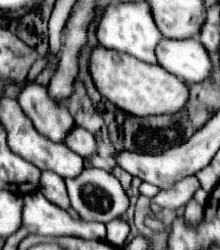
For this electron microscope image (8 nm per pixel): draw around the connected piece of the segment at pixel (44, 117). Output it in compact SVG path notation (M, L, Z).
M26 81L18 95L18 103L42 135L46 135L50 141L64 143L64 137L72 129L74 119L64 105L58 105L58 101L48 95L46 85Z

